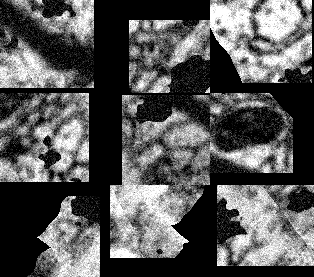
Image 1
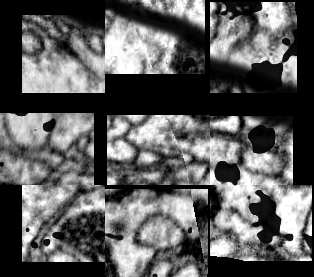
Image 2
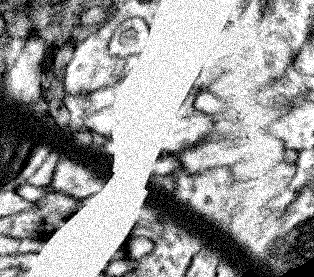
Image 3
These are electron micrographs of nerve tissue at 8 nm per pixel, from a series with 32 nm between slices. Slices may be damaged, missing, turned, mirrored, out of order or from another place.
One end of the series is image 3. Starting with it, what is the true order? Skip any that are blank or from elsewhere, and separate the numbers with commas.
3, 1, 2

